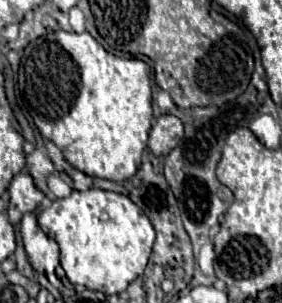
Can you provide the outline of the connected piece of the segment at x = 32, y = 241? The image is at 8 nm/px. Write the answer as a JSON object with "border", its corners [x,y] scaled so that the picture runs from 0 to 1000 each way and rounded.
{"border":[[[96,700],[74,719],[74,779],[117,884],[131,898],[188,904],[209,878],[209,812],[131,746],[124,700]]]}

